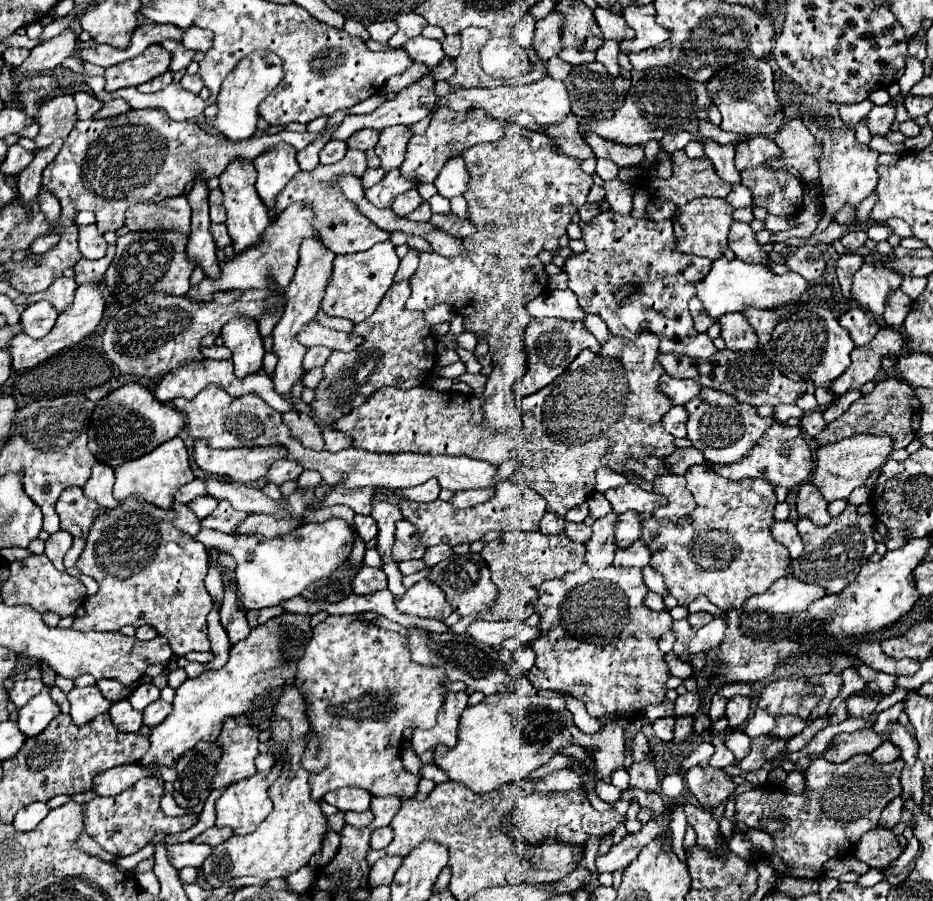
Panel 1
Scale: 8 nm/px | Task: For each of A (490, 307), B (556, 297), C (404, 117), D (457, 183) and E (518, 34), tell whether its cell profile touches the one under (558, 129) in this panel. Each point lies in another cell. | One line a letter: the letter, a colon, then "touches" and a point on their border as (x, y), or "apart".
A: touches (570, 156)
B: apart
C: apart
D: apart
E: apart

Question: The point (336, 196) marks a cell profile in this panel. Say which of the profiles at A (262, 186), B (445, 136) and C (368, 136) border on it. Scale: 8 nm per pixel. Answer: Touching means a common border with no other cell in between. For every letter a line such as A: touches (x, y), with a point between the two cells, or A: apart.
A: touches (283, 190)
B: apart
C: touches (356, 148)

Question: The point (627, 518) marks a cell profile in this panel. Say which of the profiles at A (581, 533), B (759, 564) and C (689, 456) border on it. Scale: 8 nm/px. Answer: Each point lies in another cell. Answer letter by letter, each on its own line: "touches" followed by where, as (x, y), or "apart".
A: apart
B: touches (640, 529)
C: apart

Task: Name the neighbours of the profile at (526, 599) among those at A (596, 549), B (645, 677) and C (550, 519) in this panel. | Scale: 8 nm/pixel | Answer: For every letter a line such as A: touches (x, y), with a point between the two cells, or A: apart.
A: touches (584, 553)
B: touches (552, 579)
C: touches (548, 533)

